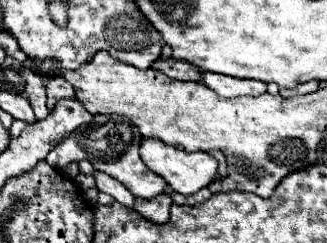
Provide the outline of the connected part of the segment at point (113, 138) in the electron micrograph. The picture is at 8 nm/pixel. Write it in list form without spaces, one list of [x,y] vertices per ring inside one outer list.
[[[108,120],[106,124],[102,124],[98,128],[94,128],[94,122],[90,122],[90,124],[84,124],[84,126],[76,128],[74,132],[70,132],[70,136],[66,136],[48,154],[46,162],[50,166],[54,166],[54,168],[64,168],[70,162],[88,160],[94,166],[94,170],[100,170],[100,172],[116,178],[134,196],[138,196],[138,198],[154,198],[154,196],[164,192],[166,180],[162,180],[162,176],[158,176],[150,168],[146,168],[146,164],[140,158],[140,142],[142,142],[142,134],[138,132],[138,126],[132,124],[132,122]]]

